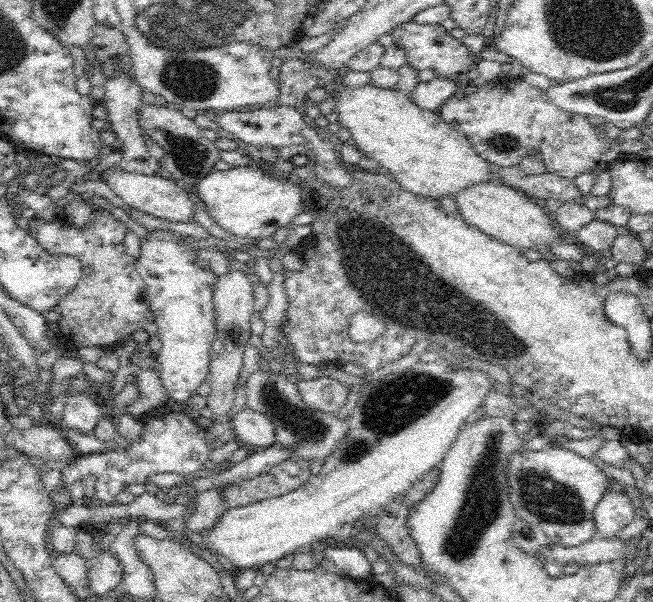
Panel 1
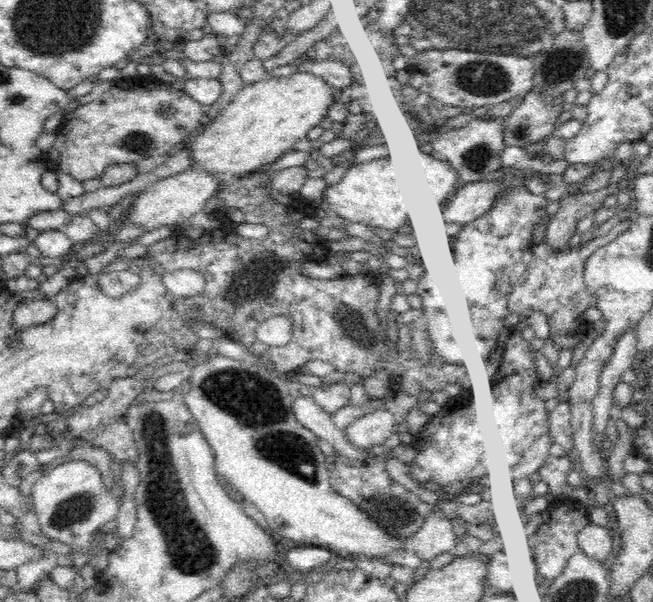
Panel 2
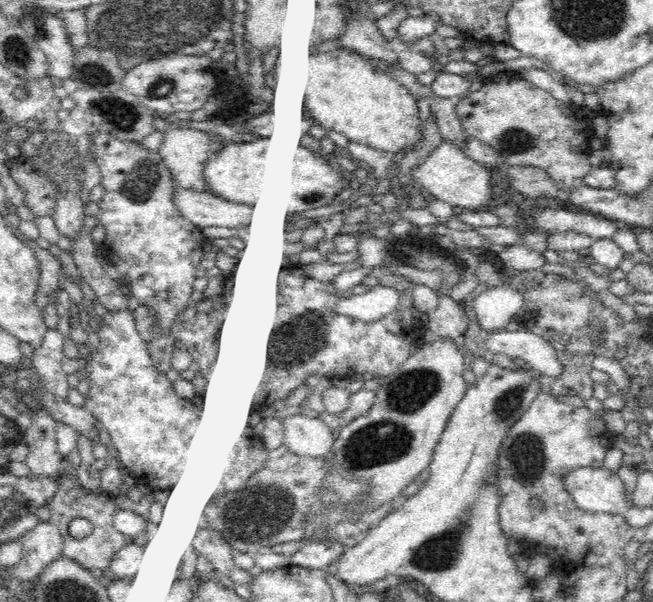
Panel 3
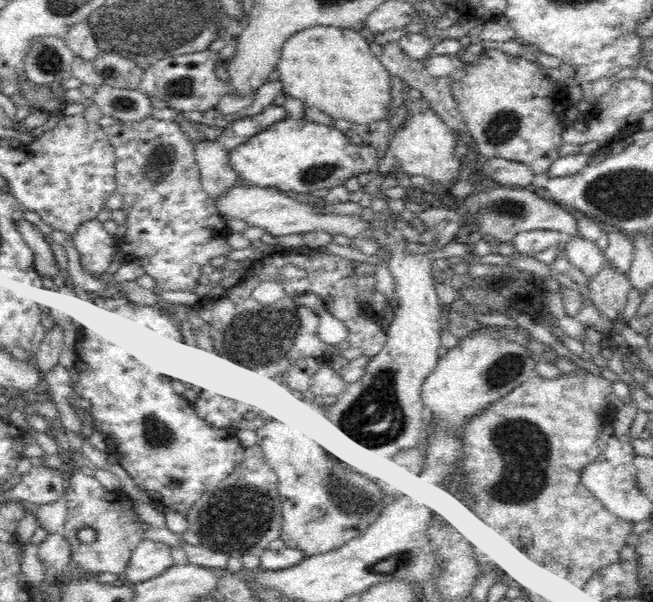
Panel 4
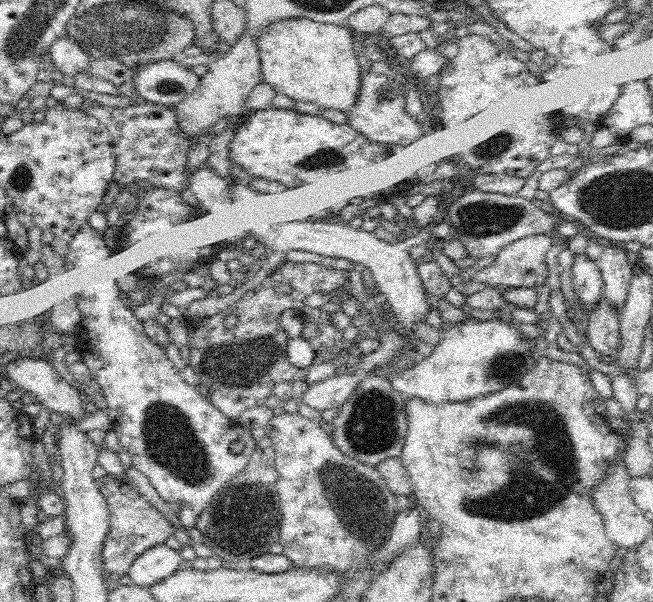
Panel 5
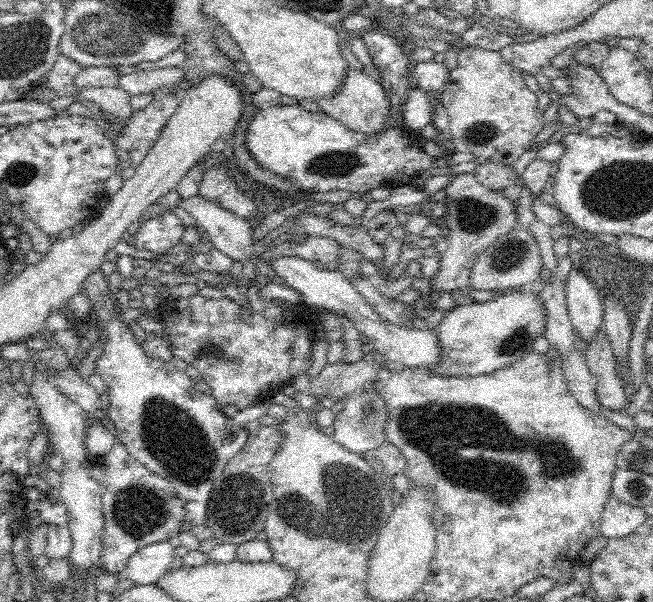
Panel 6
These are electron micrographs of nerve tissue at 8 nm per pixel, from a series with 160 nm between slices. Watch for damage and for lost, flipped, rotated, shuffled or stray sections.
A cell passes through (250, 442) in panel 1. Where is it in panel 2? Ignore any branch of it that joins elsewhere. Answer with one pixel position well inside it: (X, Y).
(371, 430)

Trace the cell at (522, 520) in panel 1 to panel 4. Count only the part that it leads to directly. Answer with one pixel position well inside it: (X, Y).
(613, 479)

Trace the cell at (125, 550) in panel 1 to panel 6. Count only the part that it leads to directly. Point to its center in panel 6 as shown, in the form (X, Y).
(144, 568)

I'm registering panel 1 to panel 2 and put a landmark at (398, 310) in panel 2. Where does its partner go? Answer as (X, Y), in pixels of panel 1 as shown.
(242, 306)

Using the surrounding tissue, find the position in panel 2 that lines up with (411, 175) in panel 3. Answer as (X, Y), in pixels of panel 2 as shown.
(241, 175)

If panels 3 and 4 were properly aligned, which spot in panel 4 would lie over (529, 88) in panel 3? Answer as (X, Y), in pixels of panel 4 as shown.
(522, 71)

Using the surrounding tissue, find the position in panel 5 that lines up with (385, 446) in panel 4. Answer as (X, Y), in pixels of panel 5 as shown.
(383, 461)

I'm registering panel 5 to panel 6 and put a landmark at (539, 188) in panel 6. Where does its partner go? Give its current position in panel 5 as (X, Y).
(541, 193)

